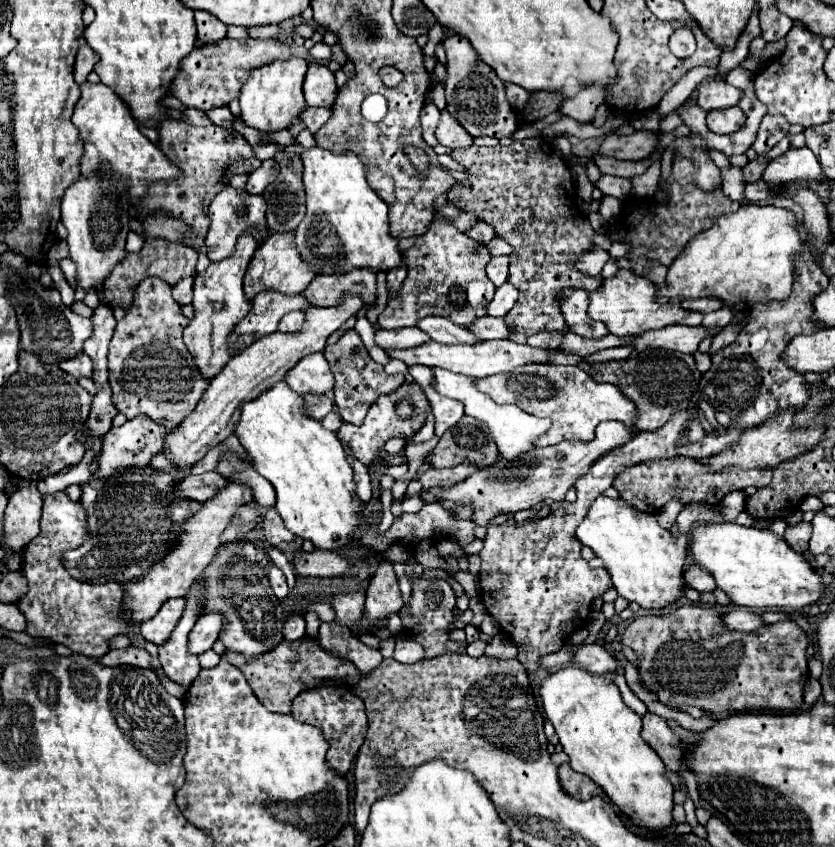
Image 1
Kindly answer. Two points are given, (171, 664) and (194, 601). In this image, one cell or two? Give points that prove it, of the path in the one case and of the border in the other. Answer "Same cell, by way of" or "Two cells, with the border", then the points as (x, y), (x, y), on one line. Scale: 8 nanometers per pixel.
Same cell, by way of (180, 647)

